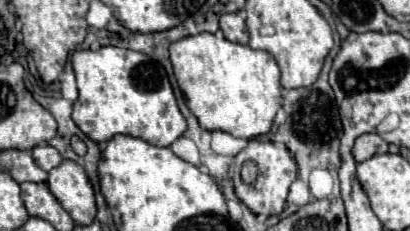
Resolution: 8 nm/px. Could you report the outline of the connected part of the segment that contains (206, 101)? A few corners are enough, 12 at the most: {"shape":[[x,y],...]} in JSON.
{"shape":[[201,32],[169,46],[203,130],[255,138],[281,108],[271,54]]}

